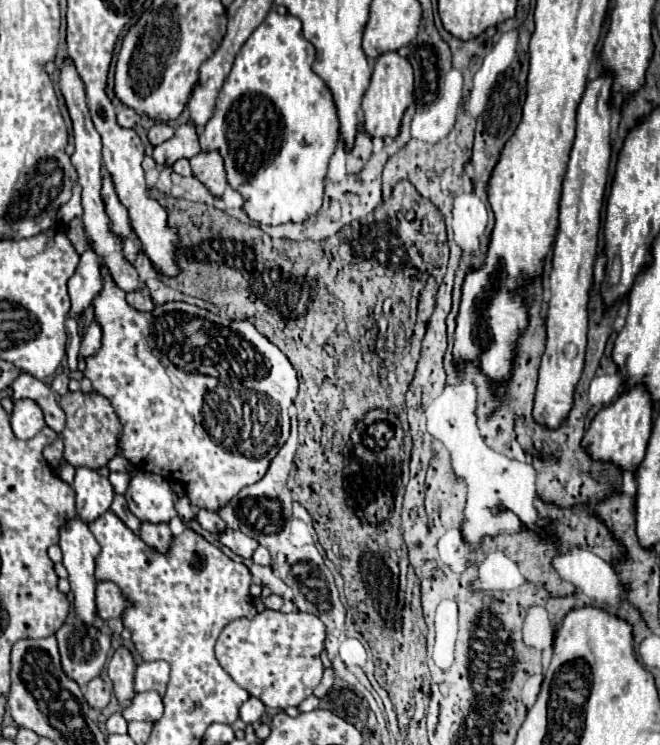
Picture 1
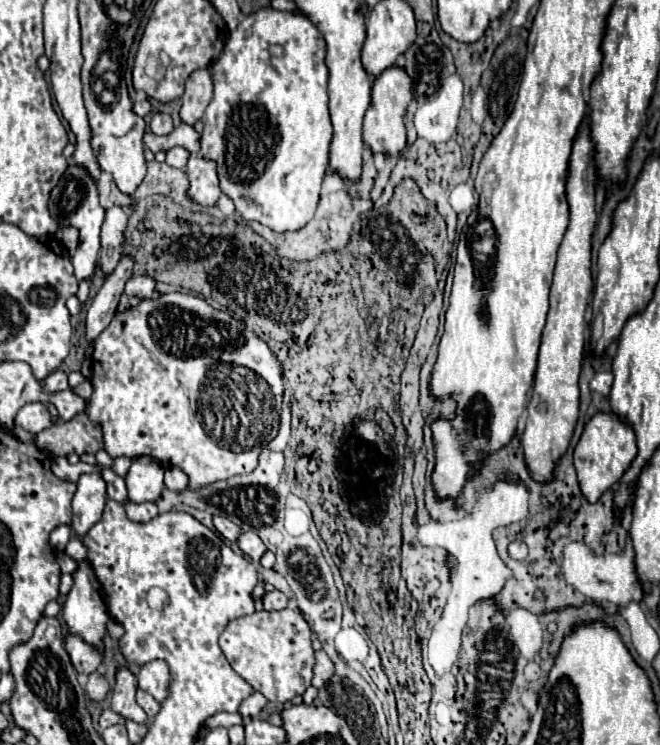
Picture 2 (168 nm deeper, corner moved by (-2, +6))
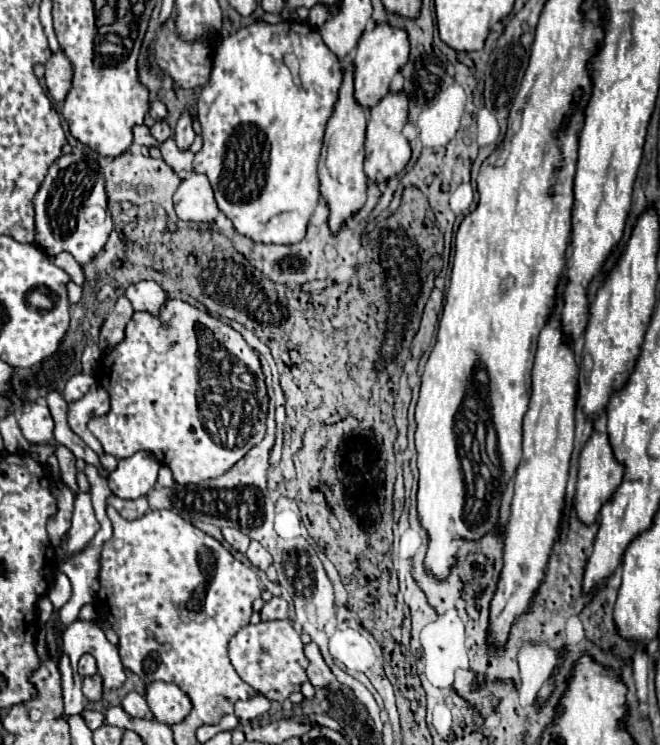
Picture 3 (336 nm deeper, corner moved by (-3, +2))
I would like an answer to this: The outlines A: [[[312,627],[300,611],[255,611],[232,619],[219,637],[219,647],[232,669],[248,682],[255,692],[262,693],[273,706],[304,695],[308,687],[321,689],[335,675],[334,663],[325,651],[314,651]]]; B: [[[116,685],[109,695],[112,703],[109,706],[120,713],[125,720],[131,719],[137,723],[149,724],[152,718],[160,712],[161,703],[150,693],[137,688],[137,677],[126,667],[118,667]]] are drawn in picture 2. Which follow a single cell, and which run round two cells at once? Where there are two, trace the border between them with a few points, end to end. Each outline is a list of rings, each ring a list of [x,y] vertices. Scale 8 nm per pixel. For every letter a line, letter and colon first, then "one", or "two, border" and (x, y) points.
A: two, border (315, 651), (313, 668), (311, 685)
B: two, border (137, 688), (135, 700), (150, 720)

